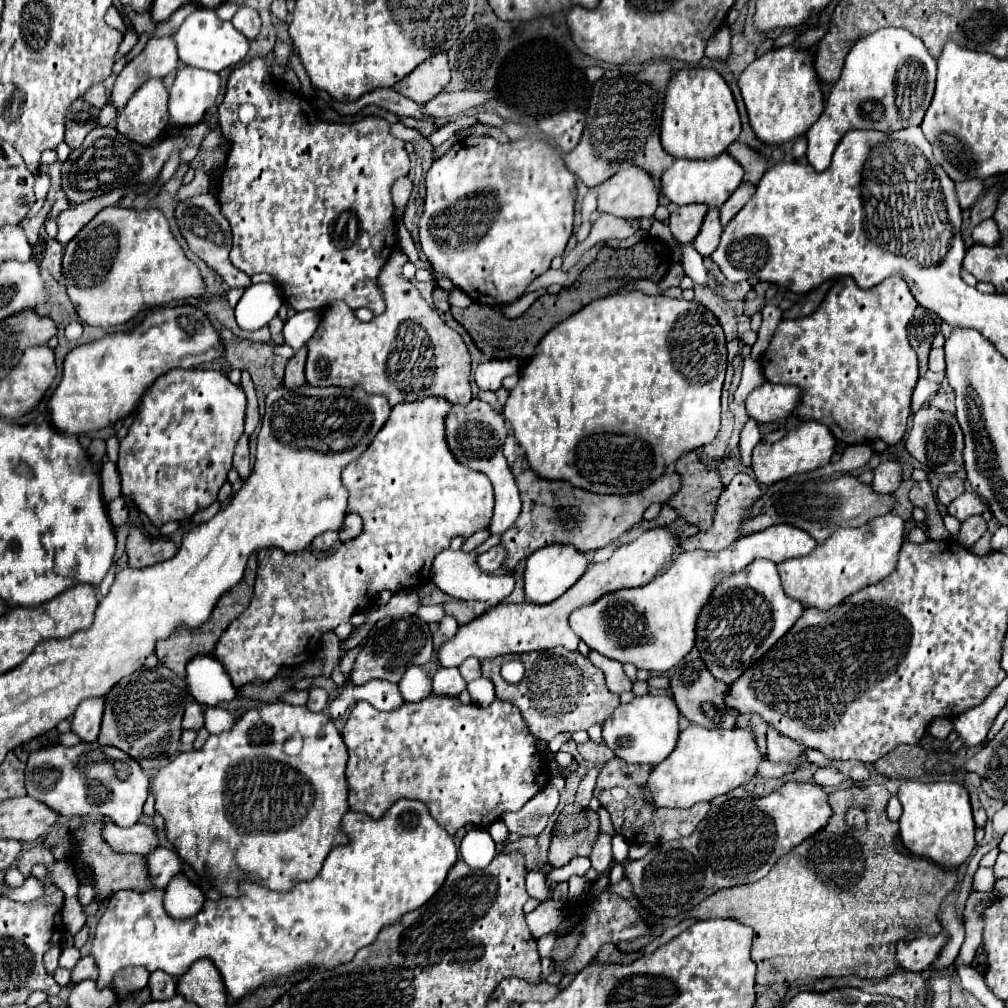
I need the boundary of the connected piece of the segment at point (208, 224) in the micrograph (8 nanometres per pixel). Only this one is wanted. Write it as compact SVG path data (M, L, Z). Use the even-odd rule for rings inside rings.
M203 193L203 195L195 195L191 199L179 201L177 209L175 209L175 217L177 217L177 225L181 235L185 237L189 249L207 263L207 267L211 267L229 287L239 287L239 289L247 289L251 285L251 277L245 275L243 271L235 269L229 261L229 251L231 251L231 227L229 221L221 215L219 211L219 203L215 199L215 195L211 193Z

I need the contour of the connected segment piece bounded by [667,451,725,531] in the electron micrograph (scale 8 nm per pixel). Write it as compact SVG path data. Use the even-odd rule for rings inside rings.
M685 453L679 461L677 461L677 469L681 469L681 477L683 477L683 487L679 489L679 493L667 501L669 507L673 507L677 511L679 517L683 517L687 523L697 525L699 531L707 531L713 525L713 515L717 509L717 501L719 495L723 493L723 483L721 483L721 473L717 467L713 465L705 465L697 453Z

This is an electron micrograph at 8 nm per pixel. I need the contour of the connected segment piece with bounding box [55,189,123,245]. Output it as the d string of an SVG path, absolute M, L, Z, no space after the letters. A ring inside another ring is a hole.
M117 189L117 191L109 191L105 195L99 195L99 197L93 197L81 205L73 205L69 207L67 211L63 211L59 217L57 217L57 225L59 225L59 233L57 233L57 241L61 245L67 245L101 209L109 207L109 205L117 205L121 201L121 193L123 189Z

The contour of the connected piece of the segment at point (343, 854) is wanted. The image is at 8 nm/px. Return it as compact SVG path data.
M401 799L389 807L381 819L347 811L343 817L343 831L349 835L351 843L335 847L325 859L325 867L319 875L313 881L297 883L289 893L241 883L241 897L221 897L219 901L207 899L195 917L177 921L165 913L161 889L149 889L145 893L129 889L117 891L105 903L105 913L97 923L93 939L91 955L99 967L97 987L111 987L113 975L125 967L141 965L149 971L161 969L173 977L181 977L197 959L211 959L219 969L223 983L227 981L227 993L233 999L239 999L245 991L255 991L259 983L277 979L277 975L289 975L293 967L305 967L305 963L321 963L319 969L333 969L339 963L349 963L361 947L373 943L381 927L395 923L405 911L415 911L427 903L459 857L453 837L435 823L421 801Z

